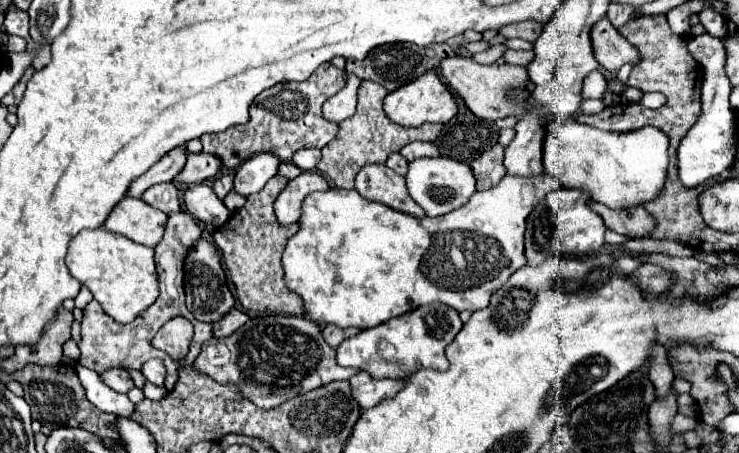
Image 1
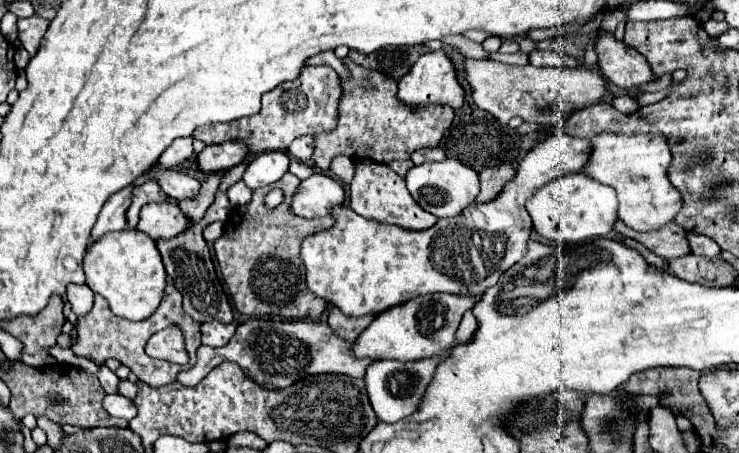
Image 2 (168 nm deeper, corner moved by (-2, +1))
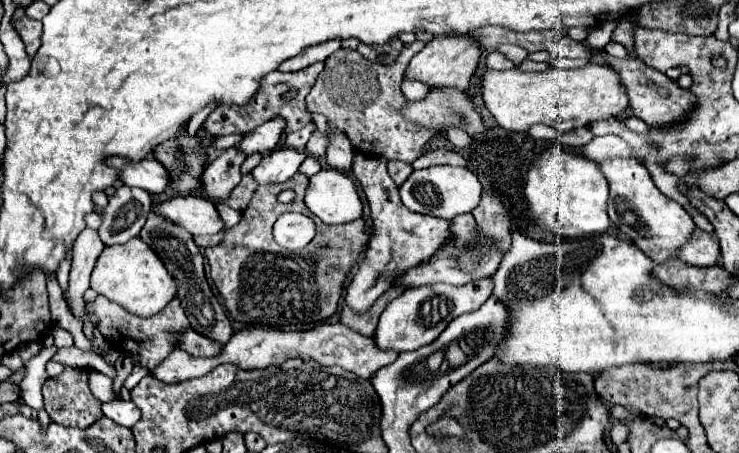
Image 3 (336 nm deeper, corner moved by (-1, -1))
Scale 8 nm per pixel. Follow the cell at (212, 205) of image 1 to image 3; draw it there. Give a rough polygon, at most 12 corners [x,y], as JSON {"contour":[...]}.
{"contour":[[153,156],[139,162],[109,158],[125,186],[161,194],[167,170]]}

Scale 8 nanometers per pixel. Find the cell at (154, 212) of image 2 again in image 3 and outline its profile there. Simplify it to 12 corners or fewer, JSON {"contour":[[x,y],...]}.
{"contour":[[175,196],[157,210],[195,234],[225,228],[217,206],[199,196]]}

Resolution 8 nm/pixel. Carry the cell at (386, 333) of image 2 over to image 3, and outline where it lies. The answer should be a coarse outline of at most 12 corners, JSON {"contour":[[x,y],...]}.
{"contour":[[493,280],[407,288],[387,304],[381,350],[431,344],[451,320],[477,310]]}

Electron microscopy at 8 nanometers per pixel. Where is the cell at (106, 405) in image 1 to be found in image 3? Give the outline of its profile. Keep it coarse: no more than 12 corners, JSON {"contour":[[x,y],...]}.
{"contour":[[125,400],[103,402],[101,410],[119,426],[133,428],[141,410]]}

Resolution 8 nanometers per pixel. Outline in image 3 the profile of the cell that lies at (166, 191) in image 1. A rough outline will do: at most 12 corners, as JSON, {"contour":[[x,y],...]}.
{"contour":[[119,186],[101,210],[105,246],[139,236],[153,198]]}

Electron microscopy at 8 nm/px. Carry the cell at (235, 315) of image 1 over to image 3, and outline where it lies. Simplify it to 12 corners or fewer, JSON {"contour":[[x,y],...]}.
{"contour":[[191,328],[181,332],[181,350],[209,358],[221,352],[221,344],[199,336]]}

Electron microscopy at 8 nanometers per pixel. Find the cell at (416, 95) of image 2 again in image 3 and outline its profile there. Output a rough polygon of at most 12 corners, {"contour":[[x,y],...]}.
{"contour":[[435,36],[405,76],[467,90],[481,46],[475,36]]}

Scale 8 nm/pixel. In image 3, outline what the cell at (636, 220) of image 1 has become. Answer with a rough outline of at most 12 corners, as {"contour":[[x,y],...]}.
{"contour":[[697,228],[681,248],[683,262],[715,266],[719,242]]}

